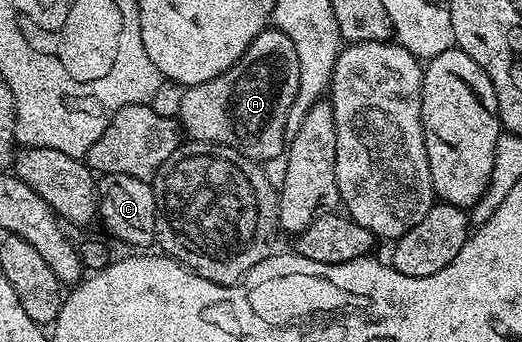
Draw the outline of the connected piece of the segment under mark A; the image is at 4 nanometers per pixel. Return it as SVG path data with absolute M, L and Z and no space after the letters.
M268 26L248 46L246 55L233 64L224 74L212 78L208 82L191 84L186 88L184 103L180 106L177 119L191 141L203 140L205 144L223 144L250 160L274 162L283 155L288 144L286 123L288 110L292 110L292 98L296 98L296 90L300 86L300 62L296 58L296 46L288 34L279 28Z

